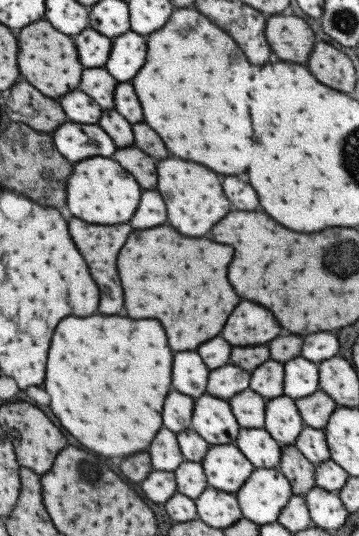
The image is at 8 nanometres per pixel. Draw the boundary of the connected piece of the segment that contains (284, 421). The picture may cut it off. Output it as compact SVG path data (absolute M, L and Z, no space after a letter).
M281 395L265 403L263 429L279 444L291 445L304 427L295 401Z

